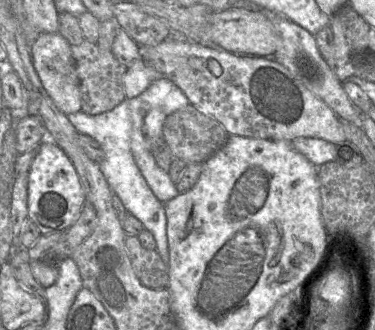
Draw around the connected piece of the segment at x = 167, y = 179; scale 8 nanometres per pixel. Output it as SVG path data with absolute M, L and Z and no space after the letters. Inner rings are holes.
M159 76L141 95L131 99L132 137L131 151L135 162L149 187L163 203L180 194L168 172L156 163L152 155L155 142L163 138L165 121L171 114L191 105L185 93L170 79Z

